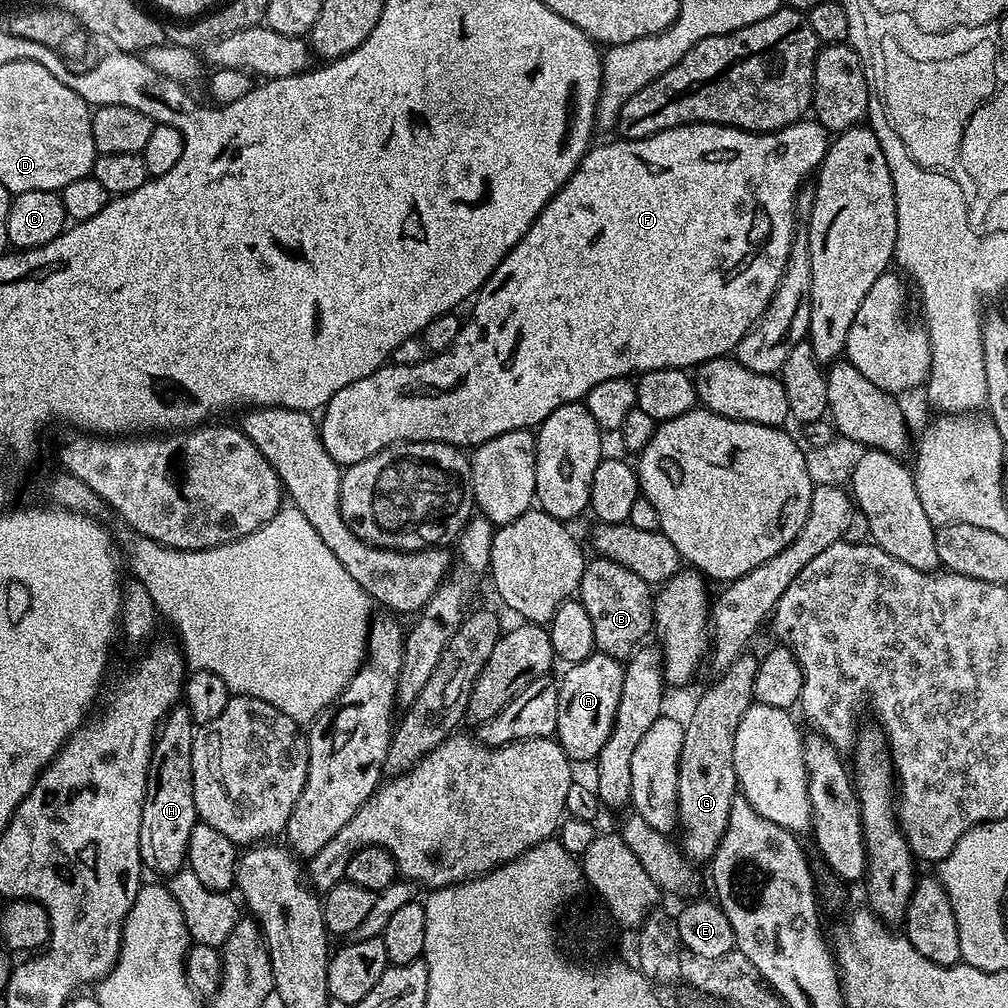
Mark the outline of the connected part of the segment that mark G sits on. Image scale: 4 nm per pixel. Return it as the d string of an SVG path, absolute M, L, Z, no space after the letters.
M751 654L739 656L734 663L723 669L716 680L716 685L702 693L692 708L692 717L684 724L684 742L678 776L678 802L676 814L679 827L684 827L684 837L678 843L685 856L693 862L711 861L718 850L722 838L726 834L726 824L730 822L730 806L738 795L736 771L734 770L734 734L738 730L738 722L742 722L742 714L754 702L754 680L758 674L760 660Z

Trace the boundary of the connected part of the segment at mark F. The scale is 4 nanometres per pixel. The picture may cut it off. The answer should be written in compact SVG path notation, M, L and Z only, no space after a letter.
M801 118L795 124L781 128L779 132L744 132L740 128L730 128L726 124L683 124L677 128L656 132L645 140L616 138L613 144L597 143L589 148L588 153L582 158L582 162L576 168L576 173L564 183L564 187L558 190L558 194L552 196L551 202L541 210L538 218L530 226L530 230L526 230L526 234L510 249L506 254L506 258L502 258L502 262L494 270L494 274L490 274L488 281L480 287L480 291L474 297L476 305L472 308L472 320L465 319L461 323L458 338L454 338L454 342L446 351L429 355L421 364L415 364L414 366L398 366L397 364L389 363L366 378L358 378L358 382L350 382L350 386L342 386L342 390L338 390L338 394L334 394L334 398L330 398L330 402L325 404L322 409L324 417L319 417L318 420L320 439L323 440L326 446L326 454L330 454L330 458L334 458L336 464L347 466L362 462L366 458L378 454L383 448L389 448L391 444L402 444L413 440L437 440L443 444L455 444L457 448L464 450L469 446L486 442L490 438L498 438L498 434L506 434L519 428L535 429L543 420L550 418L550 414L554 414L554 410L558 410L558 406L566 406L567 404L583 401L585 396L590 394L590 390L593 390L594 386L598 386L600 382L606 382L607 379L632 378L641 372L666 370L667 368L692 370L706 363L707 360L719 360L735 353L738 342L742 342L742 338L747 332L755 329L757 322L760 320L760 315L766 310L772 300L772 296L776 292L776 287L780 284L782 274L786 270L786 262L788 261L788 255L792 249L792 241L794 239L792 212L794 213L797 193L799 193L801 188L805 187L807 180L804 179L808 175L809 179L819 169L825 154L828 152L829 143L830 133L828 129L815 118Z

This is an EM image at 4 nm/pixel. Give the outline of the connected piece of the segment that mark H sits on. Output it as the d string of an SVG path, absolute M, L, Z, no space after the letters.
M177 706L164 717L156 734L156 739L152 741L152 757L150 758L150 766L148 767L148 781L146 782L146 794L144 795L144 805L142 806L142 826L138 830L138 850L140 851L140 863L145 869L148 868L158 875L164 876L160 878L168 878L173 874L181 871L185 867L188 858L188 843L190 842L190 830L194 830L194 826L198 822L196 807L194 806L194 778L192 777L192 751L194 750L194 738L196 737L196 728L192 722L190 710L183 706Z

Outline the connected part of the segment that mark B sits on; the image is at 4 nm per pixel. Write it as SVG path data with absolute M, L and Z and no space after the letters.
M603 558L589 559L584 566L580 579L578 599L586 606L590 622L594 622L594 642L597 652L605 652L610 658L627 662L645 643L644 640L653 631L654 588L634 570L626 570L613 560Z

